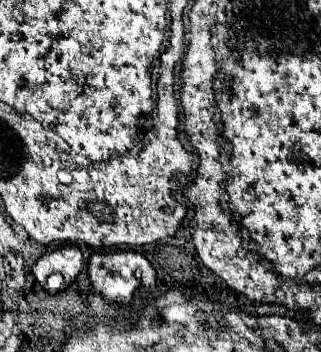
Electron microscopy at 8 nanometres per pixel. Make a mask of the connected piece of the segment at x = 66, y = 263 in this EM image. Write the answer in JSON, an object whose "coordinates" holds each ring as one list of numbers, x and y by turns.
{"coordinates":[[64,245,60,249,54,249,54,251,48,251,44,253,32,267,32,275,36,277,36,281,46,287,46,279,48,275,52,273,60,273,64,277,64,283,62,287,68,287,76,275,82,271,82,263,84,257,80,253,78,247,74,245]]}

